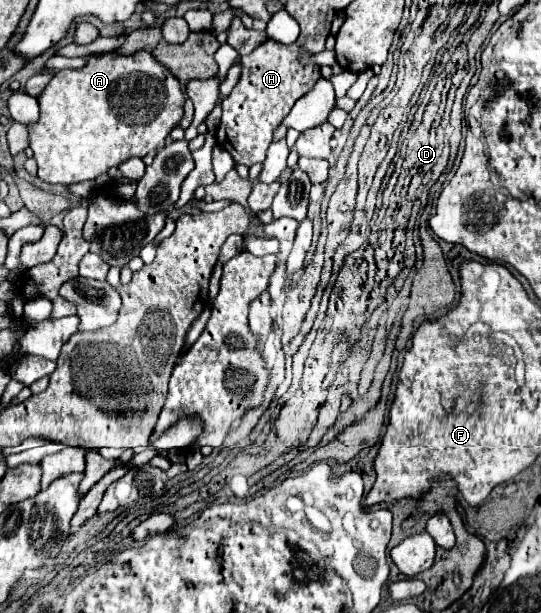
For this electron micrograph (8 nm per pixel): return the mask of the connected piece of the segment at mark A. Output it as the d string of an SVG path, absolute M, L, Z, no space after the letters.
M141 50L131 56L105 52L101 56L91 56L83 68L55 74L37 102L41 116L35 124L29 124L29 146L39 164L37 176L43 182L75 184L95 180L109 168L119 166L133 156L143 158L165 146L165 138L183 116L185 92L179 80L175 80L175 76L171 76L171 72L167 72L167 68L163 68L149 52Z

